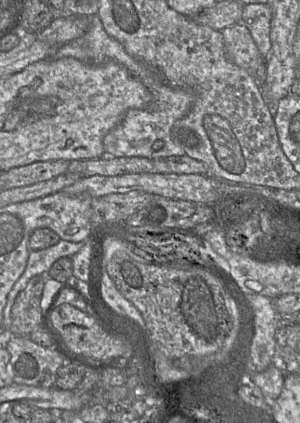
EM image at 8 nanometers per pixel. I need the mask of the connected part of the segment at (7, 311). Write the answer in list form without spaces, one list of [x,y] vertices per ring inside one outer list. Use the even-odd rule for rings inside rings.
[[[60,239],[57,244],[48,248],[30,250],[25,270],[9,292],[3,310],[2,327],[5,329],[5,338],[9,335],[11,310],[14,301],[17,295],[25,288],[28,281],[36,275],[47,275],[54,262],[62,257],[72,257],[83,247],[83,245],[84,241],[75,243]]]

